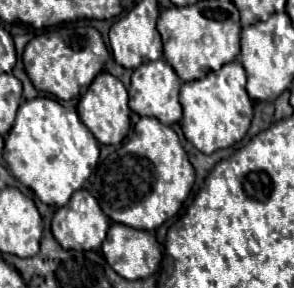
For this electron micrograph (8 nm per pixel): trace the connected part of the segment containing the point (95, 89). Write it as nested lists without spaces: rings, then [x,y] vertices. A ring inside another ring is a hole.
[[[101,72],[95,76],[91,82],[89,90],[81,96],[77,104],[77,112],[81,122],[91,130],[91,134],[101,142],[101,144],[119,144],[129,132],[129,106],[127,106],[127,90],[123,82],[109,72]]]

